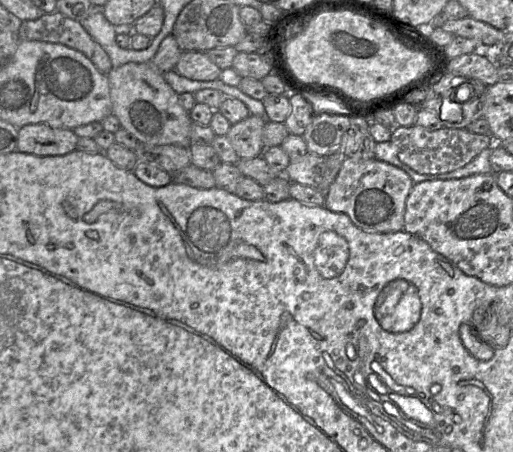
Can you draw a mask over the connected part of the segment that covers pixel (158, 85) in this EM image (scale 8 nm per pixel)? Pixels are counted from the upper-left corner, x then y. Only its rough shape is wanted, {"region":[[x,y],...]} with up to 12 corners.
{"region":[[183,51],[107,74],[113,113],[139,142],[189,147],[192,120],[164,73]]}

